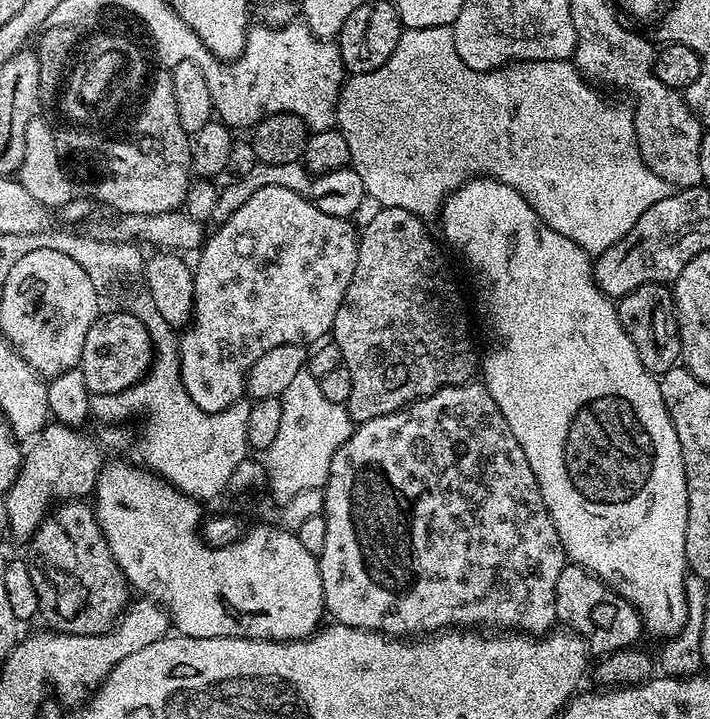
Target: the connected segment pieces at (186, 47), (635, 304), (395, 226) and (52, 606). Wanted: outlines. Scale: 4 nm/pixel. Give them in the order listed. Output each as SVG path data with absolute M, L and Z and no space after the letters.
M168 3L165 8L152 8L152 12L148 12L148 16L142 16L142 18L146 18L146 22L150 24L158 42L158 52L162 52L160 56L164 62L176 62L178 58L185 58L201 68L205 74L213 111L227 126L250 128L258 124L265 116L274 113L293 113L301 117L312 132L321 132L322 129L335 125L338 98L342 85L346 81L346 69L342 62L340 47L335 41L314 36L306 24L293 22L281 28L270 28L261 24L251 27L248 31L246 46L238 59L221 62L172 8L171 3Z
M643 284L633 292L619 297L618 311L620 321L630 334L638 354L642 358L642 366L659 378L671 368L677 367L681 359L680 327L676 325L676 303L672 300L672 289L666 284Z
M382 208L381 212L371 220L370 226L366 226L358 236L358 262L354 266L354 278L350 278L350 286L346 290L346 298L342 298L342 306L338 306L336 323L334 325L334 343L338 350L342 350L344 359L342 367L350 370L352 385L350 386L350 398L346 405L346 413L357 425L370 422L374 418L382 418L386 414L396 412L420 400L424 396L434 394L440 388L449 388L455 384L466 384L473 379L478 372L478 356L476 360L476 348L472 345L472 332L468 329L468 316L464 313L464 304L460 301L460 292L448 273L448 264L440 253L434 237L428 233L428 228L421 217L416 216L410 210Z
M76 498L57 503L26 548L30 578L38 590L38 616L51 631L93 636L108 631L124 615L130 603L130 585L114 554L110 554L91 503Z

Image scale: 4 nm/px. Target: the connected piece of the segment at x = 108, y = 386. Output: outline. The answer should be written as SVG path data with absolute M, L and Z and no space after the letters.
M127 310L101 313L91 324L78 365L91 395L120 393L134 385L151 367L154 349L149 331Z

